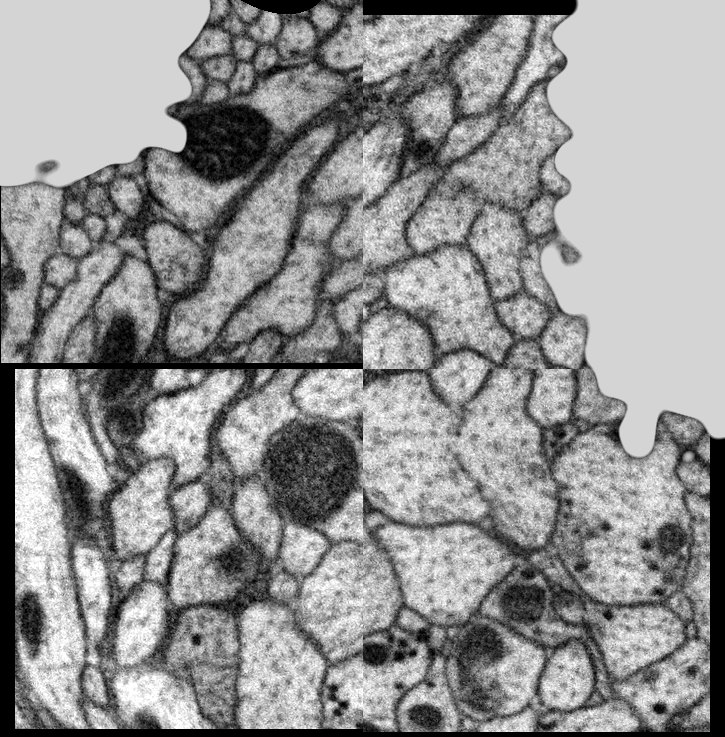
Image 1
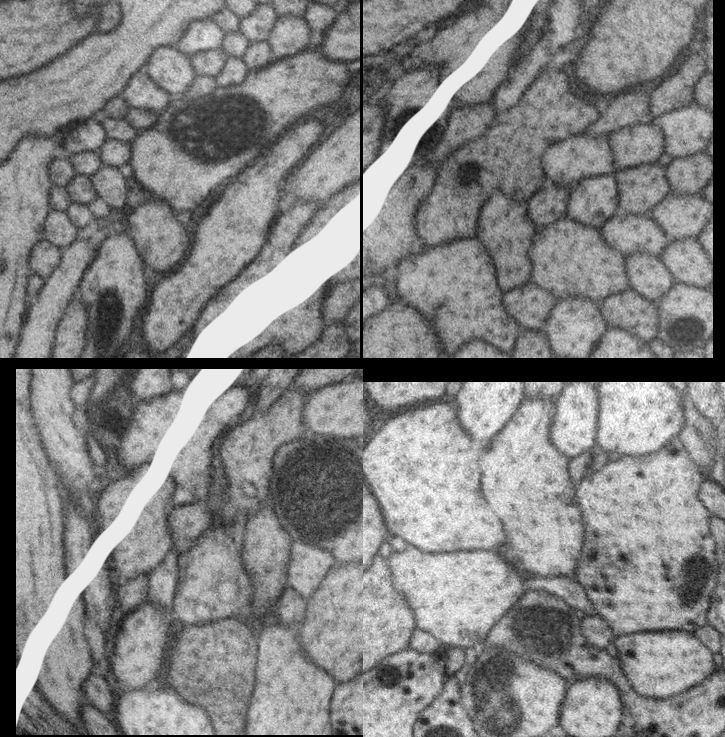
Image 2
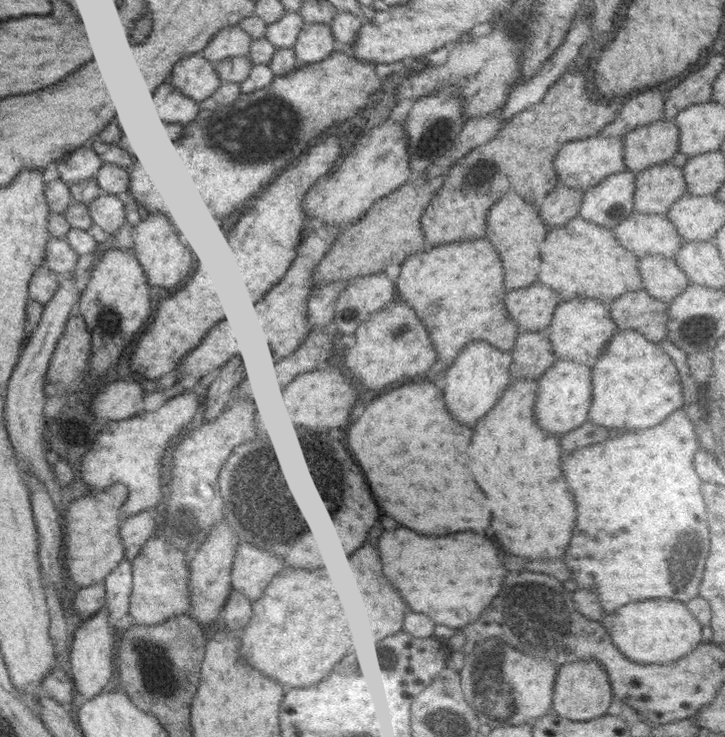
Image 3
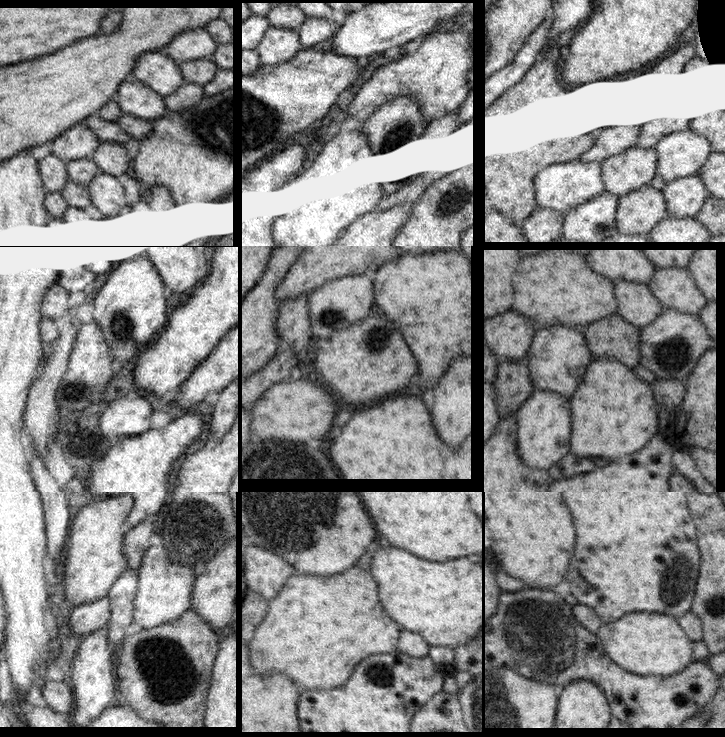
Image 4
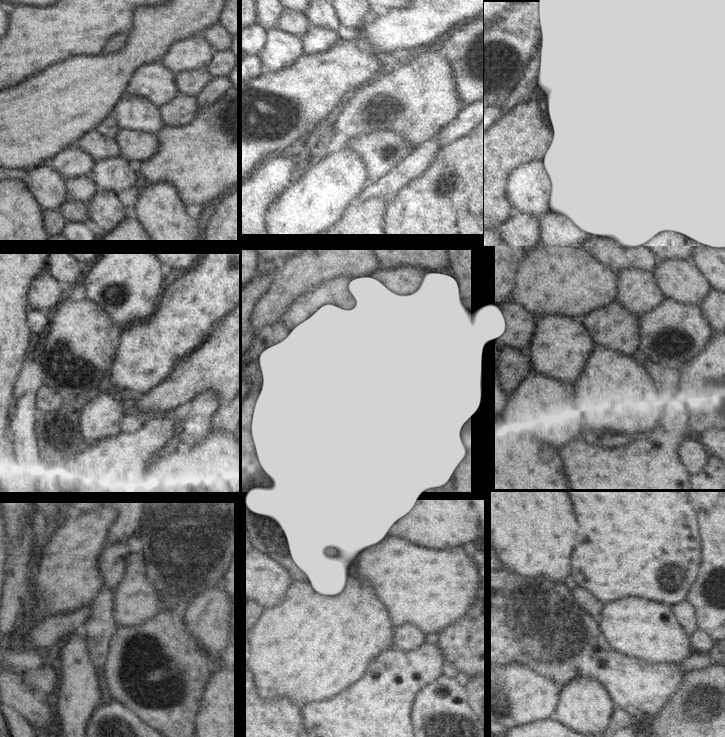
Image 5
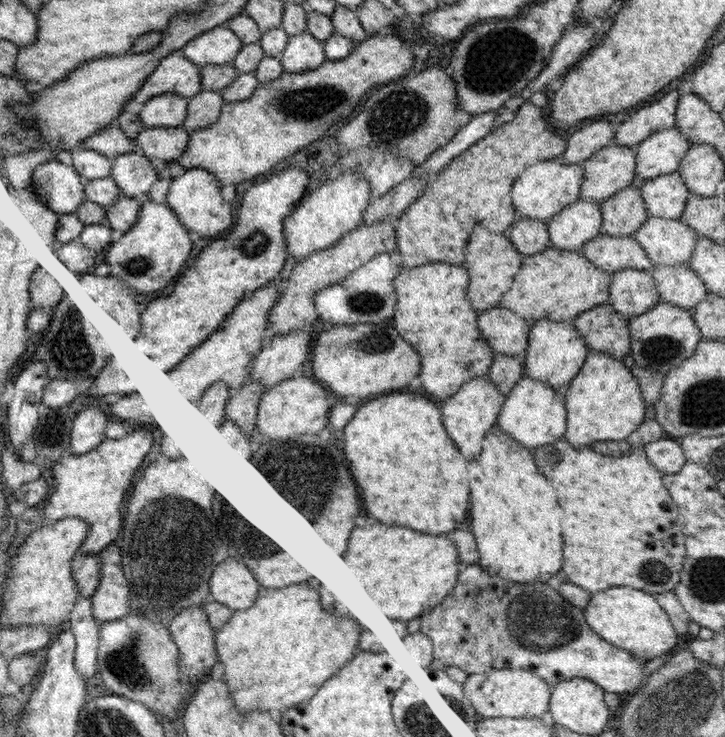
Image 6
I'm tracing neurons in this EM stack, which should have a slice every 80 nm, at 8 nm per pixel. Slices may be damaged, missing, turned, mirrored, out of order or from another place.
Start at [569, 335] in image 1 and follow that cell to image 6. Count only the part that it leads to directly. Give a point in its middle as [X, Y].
[555, 353]

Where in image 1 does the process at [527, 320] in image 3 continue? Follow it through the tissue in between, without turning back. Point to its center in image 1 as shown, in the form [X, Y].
[528, 318]

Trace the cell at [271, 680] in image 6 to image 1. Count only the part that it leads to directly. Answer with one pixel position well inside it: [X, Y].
[362, 593]

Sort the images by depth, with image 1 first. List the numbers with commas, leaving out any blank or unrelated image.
1, 2, 3, 4, 5, 6

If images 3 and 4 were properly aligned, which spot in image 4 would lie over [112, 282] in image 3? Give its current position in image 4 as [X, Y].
[125, 296]

